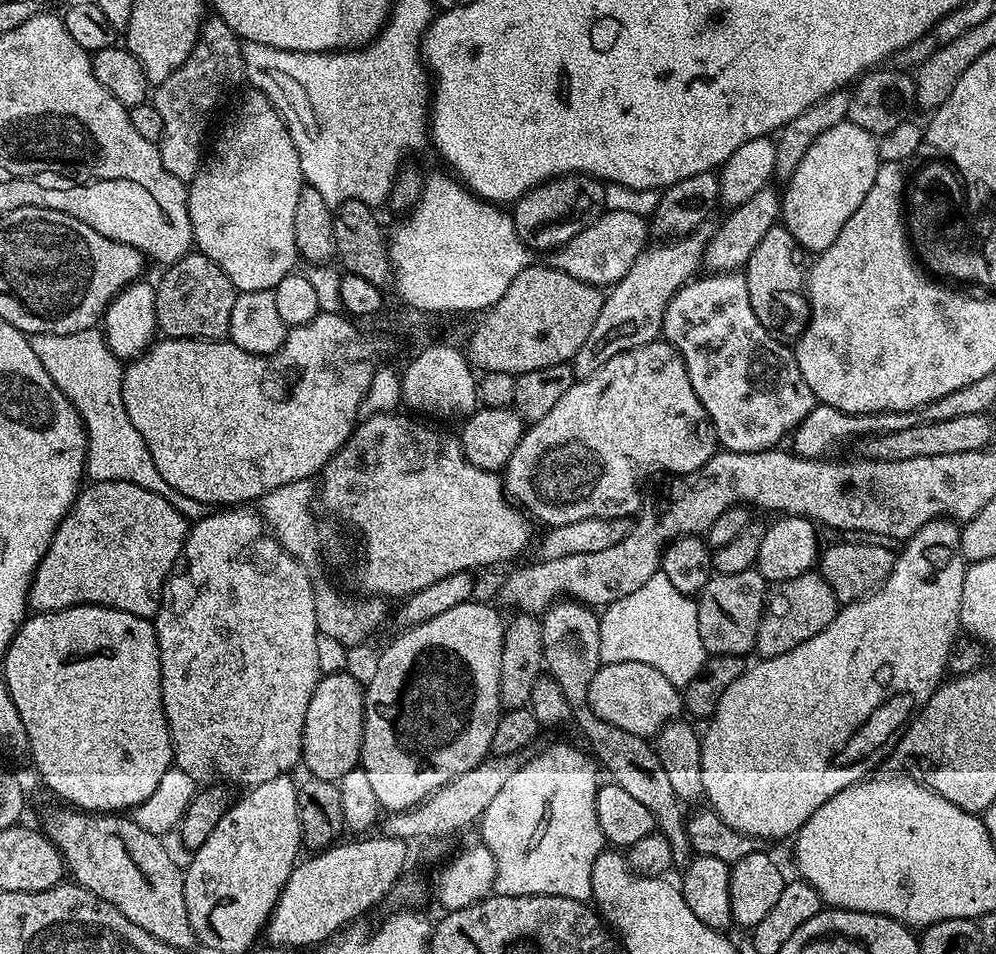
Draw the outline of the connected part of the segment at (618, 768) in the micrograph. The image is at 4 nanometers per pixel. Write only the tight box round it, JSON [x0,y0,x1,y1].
[576,710,694,870]

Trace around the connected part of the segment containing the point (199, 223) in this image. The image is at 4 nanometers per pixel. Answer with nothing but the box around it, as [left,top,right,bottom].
[187,90,306,292]

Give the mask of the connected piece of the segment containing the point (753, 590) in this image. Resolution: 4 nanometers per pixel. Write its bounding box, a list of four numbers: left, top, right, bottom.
[696,568,769,658]

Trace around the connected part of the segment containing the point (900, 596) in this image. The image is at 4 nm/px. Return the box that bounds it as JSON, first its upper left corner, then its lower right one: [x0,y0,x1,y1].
[700,518,966,842]

